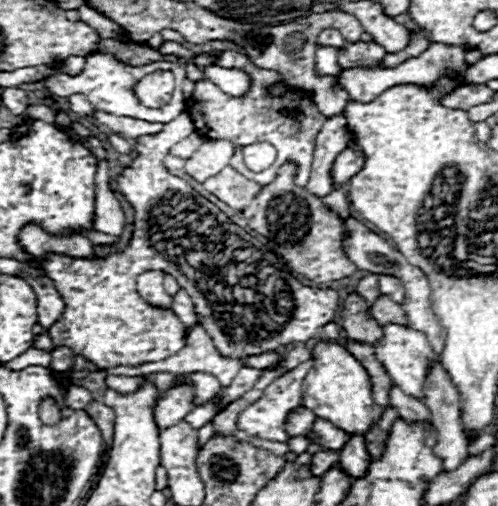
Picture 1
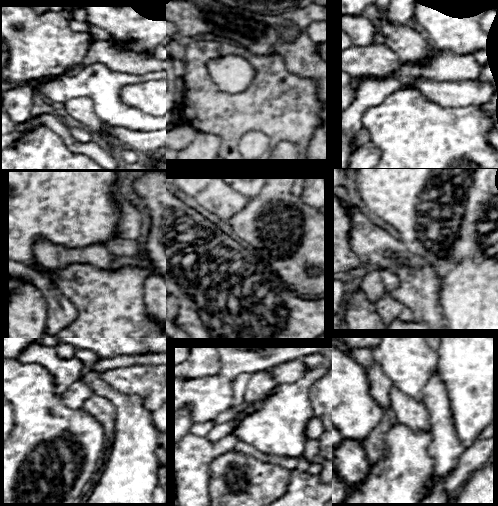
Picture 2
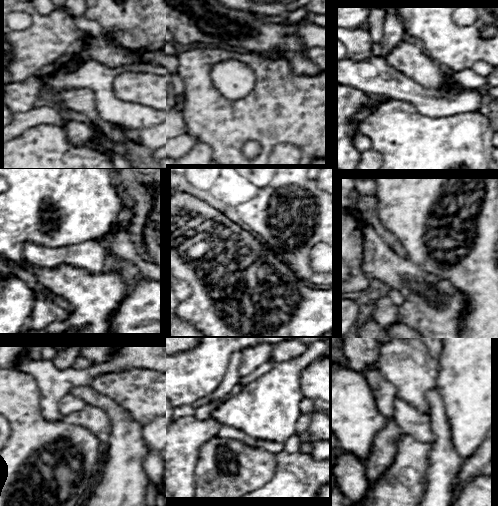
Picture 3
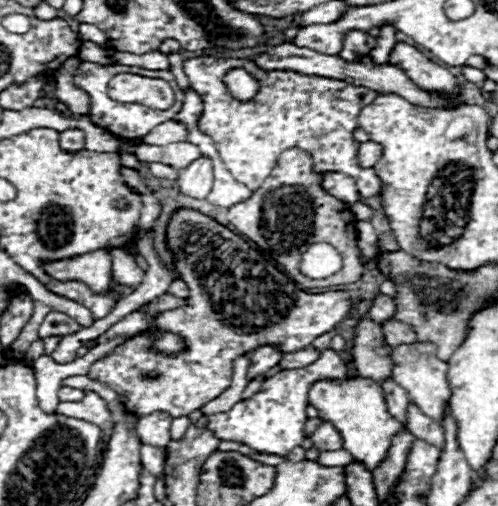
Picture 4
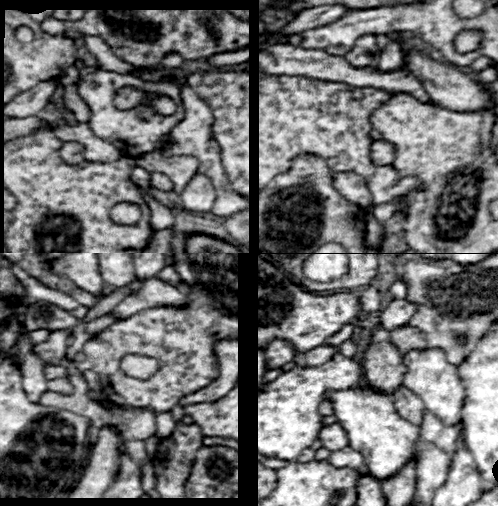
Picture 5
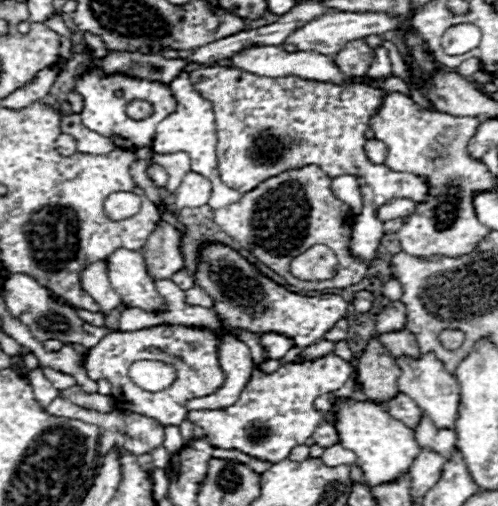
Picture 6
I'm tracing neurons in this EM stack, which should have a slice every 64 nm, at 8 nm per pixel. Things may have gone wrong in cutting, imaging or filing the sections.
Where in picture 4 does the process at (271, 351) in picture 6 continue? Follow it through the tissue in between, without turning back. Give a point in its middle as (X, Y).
(263, 359)

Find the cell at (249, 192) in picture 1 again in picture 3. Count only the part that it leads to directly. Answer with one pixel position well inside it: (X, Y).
(231, 188)

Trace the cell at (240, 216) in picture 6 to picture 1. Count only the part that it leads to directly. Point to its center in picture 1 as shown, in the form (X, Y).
(300, 228)

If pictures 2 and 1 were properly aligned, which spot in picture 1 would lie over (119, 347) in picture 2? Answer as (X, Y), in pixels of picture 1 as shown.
(116, 350)

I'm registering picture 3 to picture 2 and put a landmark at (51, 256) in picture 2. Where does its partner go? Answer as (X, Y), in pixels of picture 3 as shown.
(36, 248)

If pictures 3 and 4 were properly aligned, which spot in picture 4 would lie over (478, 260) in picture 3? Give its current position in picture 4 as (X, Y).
(469, 250)

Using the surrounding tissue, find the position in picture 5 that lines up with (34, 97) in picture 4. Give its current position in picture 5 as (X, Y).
(38, 106)

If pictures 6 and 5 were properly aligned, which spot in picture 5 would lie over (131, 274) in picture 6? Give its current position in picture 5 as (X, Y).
(120, 265)

